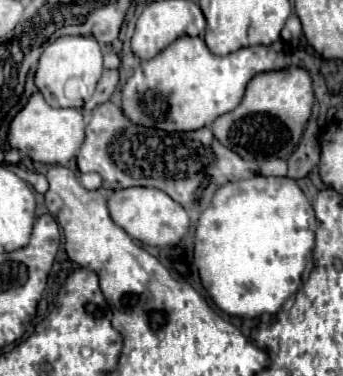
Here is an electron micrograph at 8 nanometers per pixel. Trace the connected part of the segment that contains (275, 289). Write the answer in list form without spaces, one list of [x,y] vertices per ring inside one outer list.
[[[255,175],[245,181],[233,181],[219,187],[211,205],[201,213],[195,233],[193,263],[199,269],[201,283],[213,303],[237,317],[259,317],[263,313],[277,313],[283,303],[299,289],[307,255],[315,245],[315,213],[311,201],[291,177]]]

